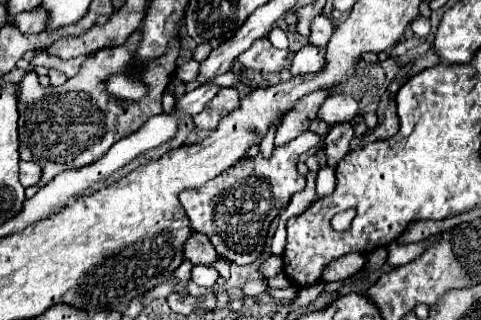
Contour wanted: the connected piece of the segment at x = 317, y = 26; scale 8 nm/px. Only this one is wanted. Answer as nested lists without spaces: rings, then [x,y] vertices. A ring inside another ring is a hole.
[[[316,16],[312,20],[312,34],[310,34],[308,42],[312,46],[326,46],[328,44],[328,38],[332,36],[332,30],[334,30],[334,26],[332,26],[332,22],[328,18]]]

